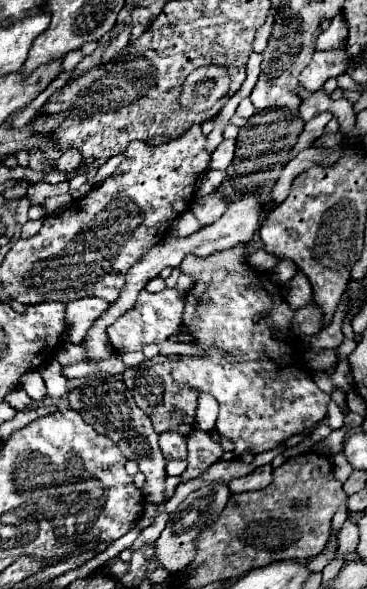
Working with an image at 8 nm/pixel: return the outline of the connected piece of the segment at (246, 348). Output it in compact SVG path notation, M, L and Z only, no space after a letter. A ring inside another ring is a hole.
M245 246L231 248L227 252L215 252L215 256L207 256L207 260L187 256L179 266L181 272L197 280L197 284L191 292L187 292L185 298L187 304L183 312L183 328L191 332L191 336L195 338L193 344L201 346L205 350L205 356L179 356L179 360L173 360L171 364L175 382L197 388L199 392L207 392L219 402L219 418L215 430L235 444L235 456L241 456L241 452L245 450L251 450L255 454L273 450L287 438L313 430L327 416L327 404L331 400L329 394L317 388L317 384L305 370L295 366L293 348L285 340L277 338L275 332L271 332L269 324L275 324L279 330L289 328L293 312L285 304L281 288L273 284L273 280L267 274L253 272L243 254ZM263 312L267 316L259 324L255 324L253 316Z

